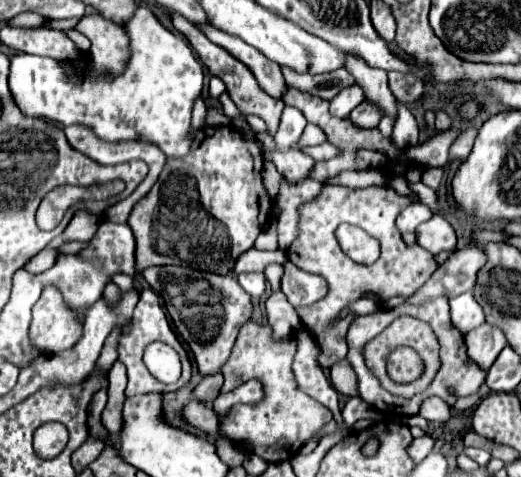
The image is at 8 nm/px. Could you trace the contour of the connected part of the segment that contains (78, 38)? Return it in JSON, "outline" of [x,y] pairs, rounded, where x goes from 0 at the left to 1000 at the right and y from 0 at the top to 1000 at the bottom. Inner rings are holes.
{"outline":[[[132,61],[125,67],[144,94],[161,111],[169,111],[173,105],[173,86],[159,71],[142,61]]]}

